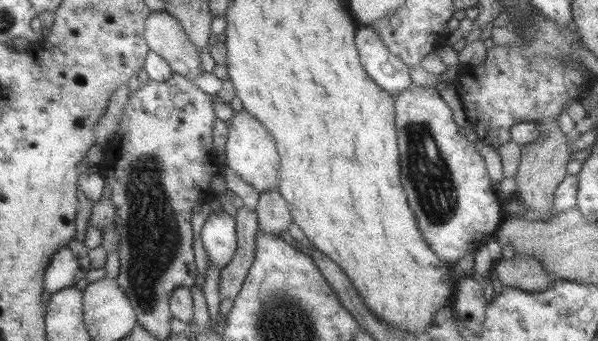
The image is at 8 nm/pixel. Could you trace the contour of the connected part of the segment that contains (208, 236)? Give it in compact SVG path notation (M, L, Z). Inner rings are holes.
M224 209L208 215L201 227L200 237L208 259L220 270L232 259L236 249L235 219Z

